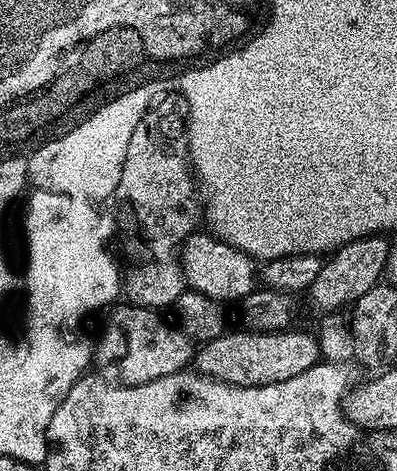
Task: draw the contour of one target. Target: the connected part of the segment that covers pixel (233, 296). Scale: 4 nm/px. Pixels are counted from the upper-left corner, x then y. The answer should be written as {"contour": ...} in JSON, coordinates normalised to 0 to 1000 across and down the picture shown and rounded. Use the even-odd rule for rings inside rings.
{"contour":[[[496,493],[474,499],[451,516],[448,546],[463,597],[481,614],[509,620],[557,645],[602,643],[650,607],[650,556],[620,535],[592,531],[572,514],[531,495]]]}

